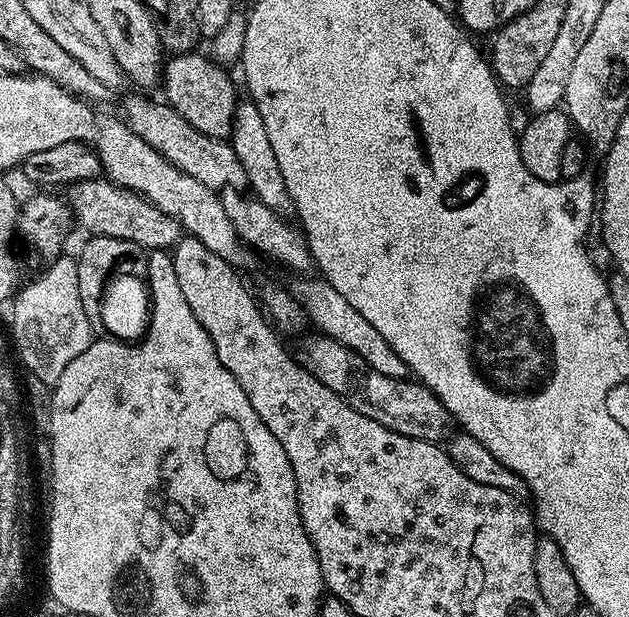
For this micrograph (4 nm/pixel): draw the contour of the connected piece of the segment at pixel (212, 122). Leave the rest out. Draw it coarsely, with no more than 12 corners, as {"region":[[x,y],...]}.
{"region":[[201,52],[163,66],[164,101],[191,128],[228,139],[239,95]]}

